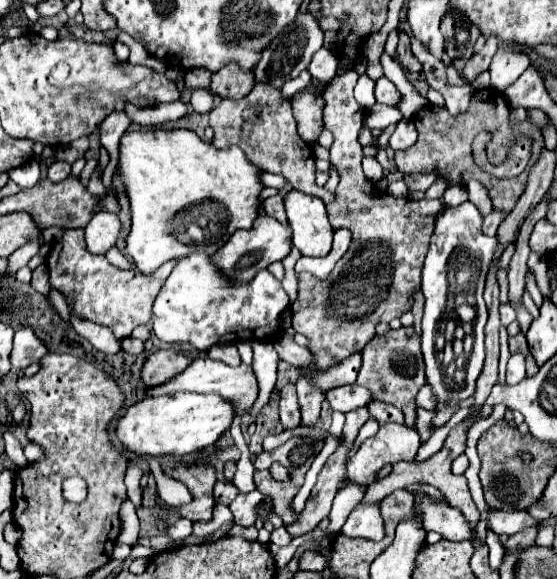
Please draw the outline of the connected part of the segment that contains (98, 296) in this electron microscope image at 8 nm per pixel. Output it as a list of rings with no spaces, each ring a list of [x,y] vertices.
[[[64,230],[64,234],[52,244],[46,266],[50,274],[50,284],[60,294],[64,294],[72,312],[96,324],[108,326],[118,340],[124,340],[140,324],[146,324],[152,316],[152,304],[162,288],[164,280],[172,272],[176,260],[166,262],[154,274],[142,274],[140,270],[120,270],[106,260],[106,256],[94,256],[86,250],[84,230]]]

